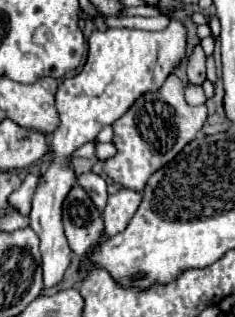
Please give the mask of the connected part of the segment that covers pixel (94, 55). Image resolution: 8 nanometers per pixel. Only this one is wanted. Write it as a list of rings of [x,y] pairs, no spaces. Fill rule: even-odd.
[[[172,19],[168,29],[164,31],[142,31],[142,29],[108,29],[94,31],[88,39],[88,67],[76,77],[64,79],[56,91],[56,109],[60,125],[52,133],[52,163],[40,175],[32,211],[30,211],[30,227],[40,237],[42,251],[42,267],[44,267],[44,287],[56,285],[66,267],[70,265],[70,247],[64,235],[62,225],[62,203],[70,189],[76,183],[76,173],[72,169],[72,157],[78,147],[88,141],[94,141],[98,131],[104,125],[112,125],[118,117],[122,117],[128,107],[146,91],[158,91],[164,79],[176,69],[180,59],[184,57],[186,47],[186,29],[178,19]],[[112,59],[132,59],[132,67],[102,67],[102,63],[112,63]]]

